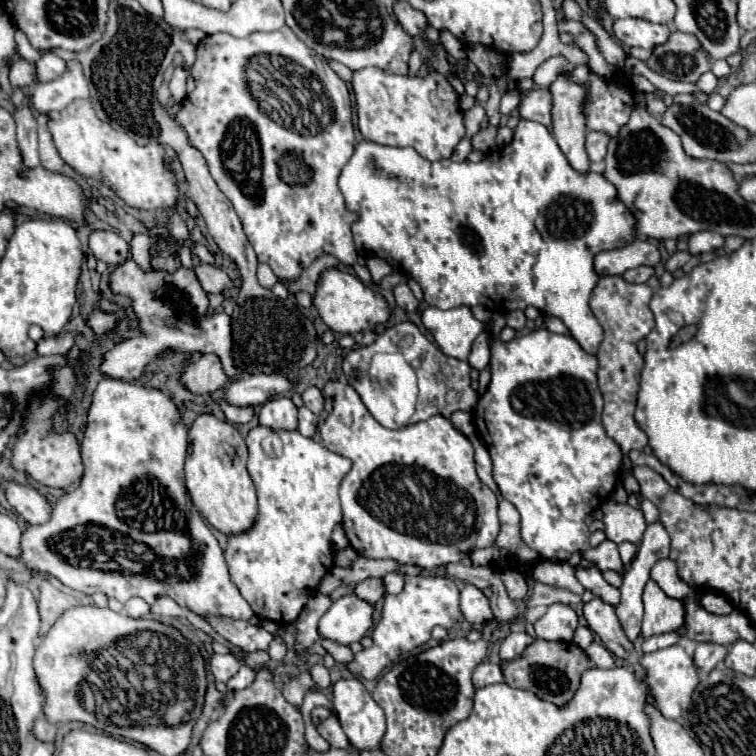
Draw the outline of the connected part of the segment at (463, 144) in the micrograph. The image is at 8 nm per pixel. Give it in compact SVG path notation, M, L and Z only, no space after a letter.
M463 138L453 151L451 159L455 162L463 162L463 160L467 160L467 156L471 154L471 140L469 138Z

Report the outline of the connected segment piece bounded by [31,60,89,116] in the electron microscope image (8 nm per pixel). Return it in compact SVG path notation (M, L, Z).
M77 60L69 62L69 72L61 76L61 80L37 84L31 96L31 108L37 114L49 114L53 110L67 108L77 98L89 96L89 84L85 84L85 76L81 72L81 64Z

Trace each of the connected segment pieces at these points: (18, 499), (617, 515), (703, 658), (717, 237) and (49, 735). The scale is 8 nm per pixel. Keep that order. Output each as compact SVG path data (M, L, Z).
M15 480L5 482L7 502L23 516L29 524L45 524L51 518L51 504L35 488L19 484Z
M607 500L603 506L603 522L605 534L615 544L619 542L633 542L639 544L643 532L647 528L643 512L639 508L631 508L629 504L617 504L615 500Z
M701 642L693 654L693 660L701 672L711 672L717 662L721 662L727 656L729 648L723 644L713 644L713 642Z
M697 232L689 238L689 252L691 254L713 252L721 246L723 246L723 236L717 232Z
M39 716L39 718L35 720L33 732L37 732L37 738L39 738L39 740L49 740L49 742L53 742L53 740L55 740L55 734L57 734L57 726L51 724L51 722L47 722L45 716Z

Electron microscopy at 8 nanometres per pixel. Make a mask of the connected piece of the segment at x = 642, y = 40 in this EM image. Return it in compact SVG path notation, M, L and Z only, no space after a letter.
M625 18L625 20L613 22L615 38L627 48L639 46L639 48L651 50L659 44L665 44L671 32L673 30L667 24L653 24L639 18Z

